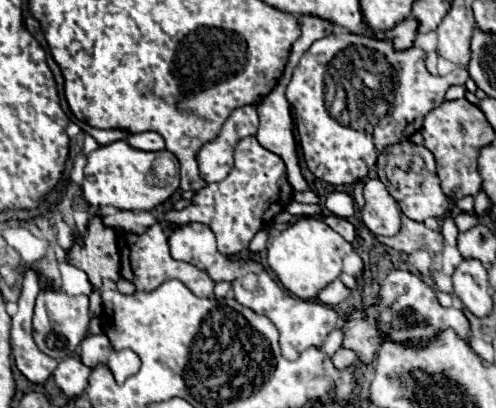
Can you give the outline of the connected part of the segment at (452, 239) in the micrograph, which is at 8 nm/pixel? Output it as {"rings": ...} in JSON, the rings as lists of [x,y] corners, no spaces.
{"rings":[[[446,216],[446,218],[442,220],[442,228],[440,228],[440,230],[442,230],[442,236],[444,236],[446,244],[454,246],[454,244],[456,244],[456,236],[458,236],[458,228],[456,228],[452,216]]]}

